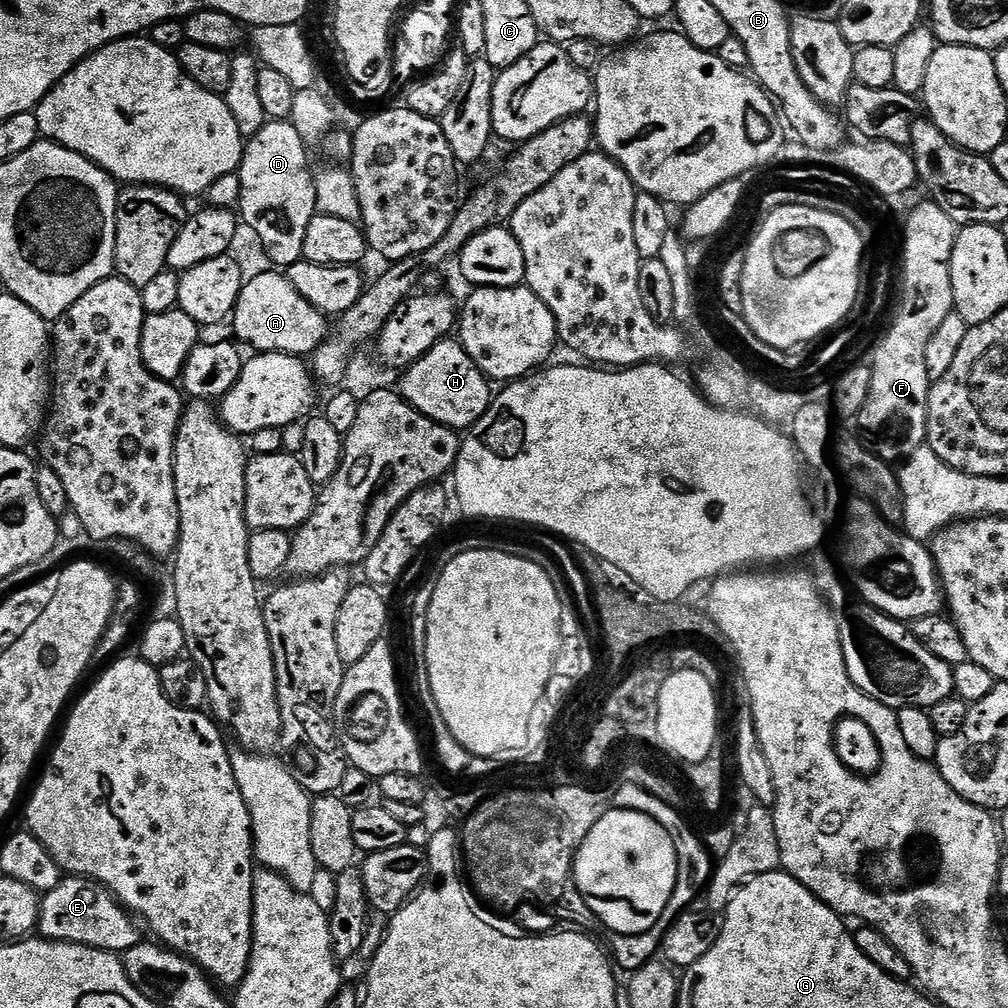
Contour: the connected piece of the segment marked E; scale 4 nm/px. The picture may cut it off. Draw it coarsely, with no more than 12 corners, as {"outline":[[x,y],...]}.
{"outline":[[102,884],[43,893],[43,939],[123,954],[141,925]]}

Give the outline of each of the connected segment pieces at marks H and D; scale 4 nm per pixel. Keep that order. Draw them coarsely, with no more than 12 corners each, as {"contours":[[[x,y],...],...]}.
{"contours":[[[459,339],[403,369],[400,397],[426,418],[467,430],[494,388]],[[268,121],[238,169],[241,221],[273,267],[303,259],[317,213],[306,148]]]}

